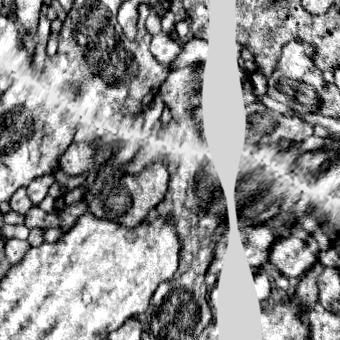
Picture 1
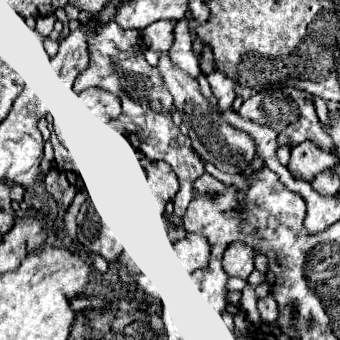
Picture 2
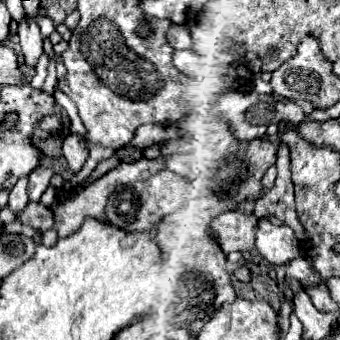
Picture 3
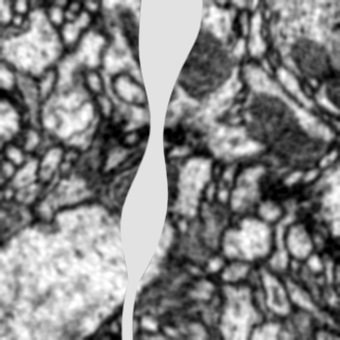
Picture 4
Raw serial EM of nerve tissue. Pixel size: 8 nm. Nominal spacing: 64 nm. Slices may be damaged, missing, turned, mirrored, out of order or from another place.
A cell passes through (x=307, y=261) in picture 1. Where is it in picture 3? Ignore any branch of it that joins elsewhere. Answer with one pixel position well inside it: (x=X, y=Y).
(x=277, y=245)

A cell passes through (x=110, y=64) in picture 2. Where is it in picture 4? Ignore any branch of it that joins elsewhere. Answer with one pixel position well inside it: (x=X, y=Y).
(x=208, y=40)

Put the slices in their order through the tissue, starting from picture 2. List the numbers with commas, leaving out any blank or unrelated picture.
2, 4, 3, 1

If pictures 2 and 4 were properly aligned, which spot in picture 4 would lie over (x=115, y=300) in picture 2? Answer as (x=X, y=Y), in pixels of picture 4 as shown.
(x=198, y=265)

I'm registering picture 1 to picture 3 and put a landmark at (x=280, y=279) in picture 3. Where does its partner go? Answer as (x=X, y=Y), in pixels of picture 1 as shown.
(x=296, y=289)

